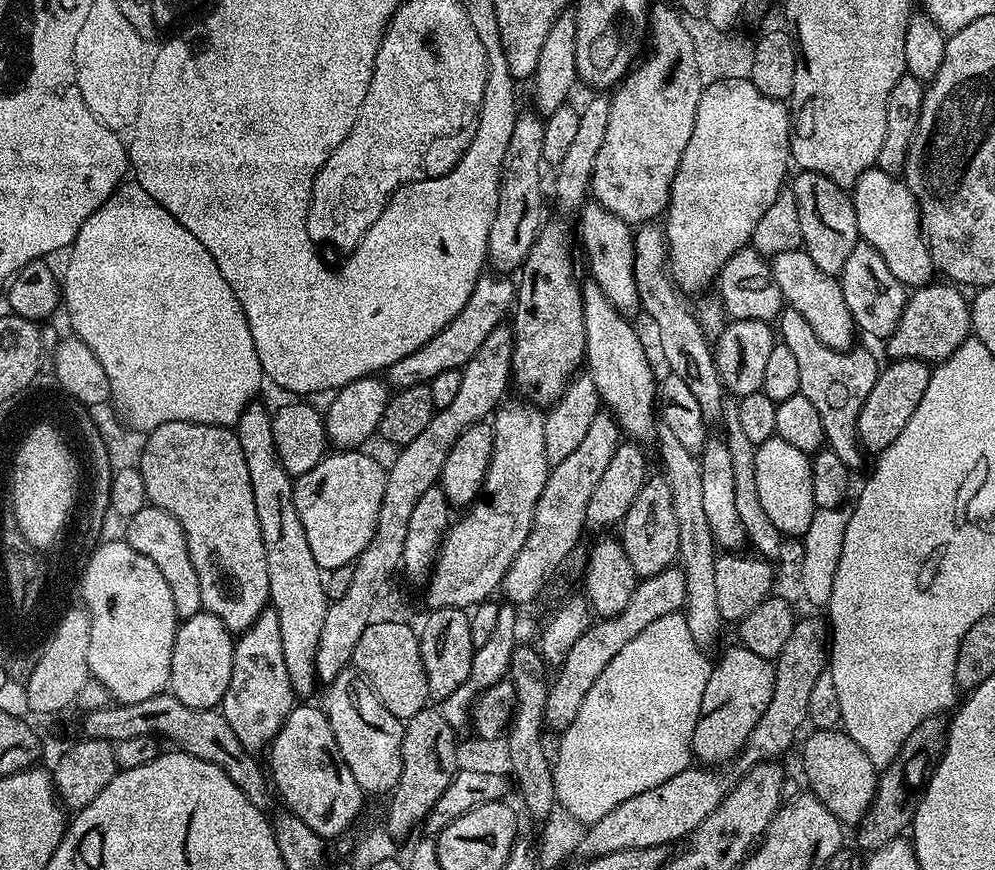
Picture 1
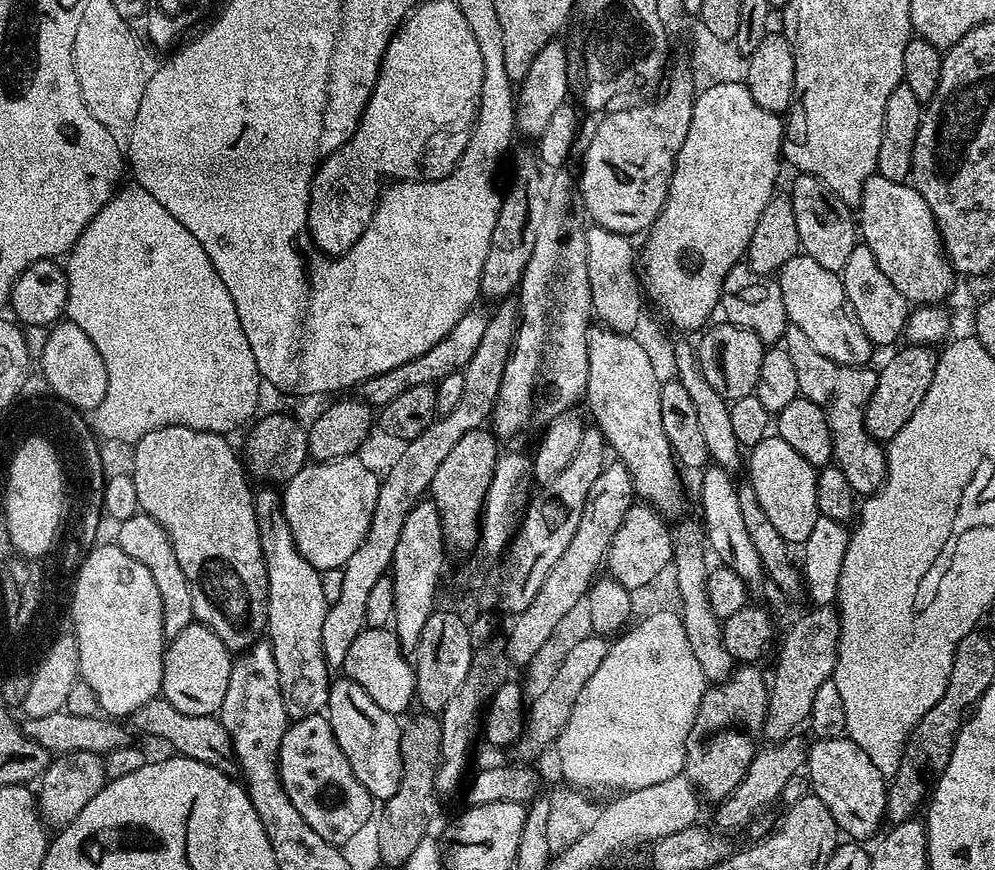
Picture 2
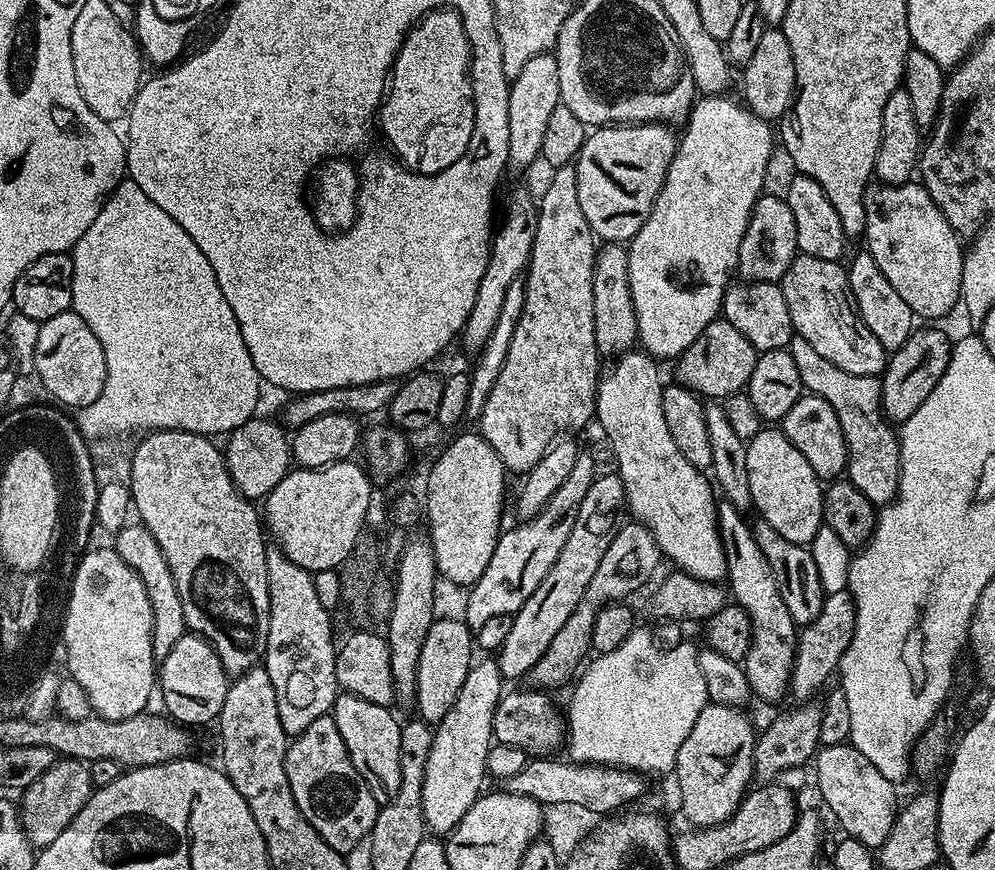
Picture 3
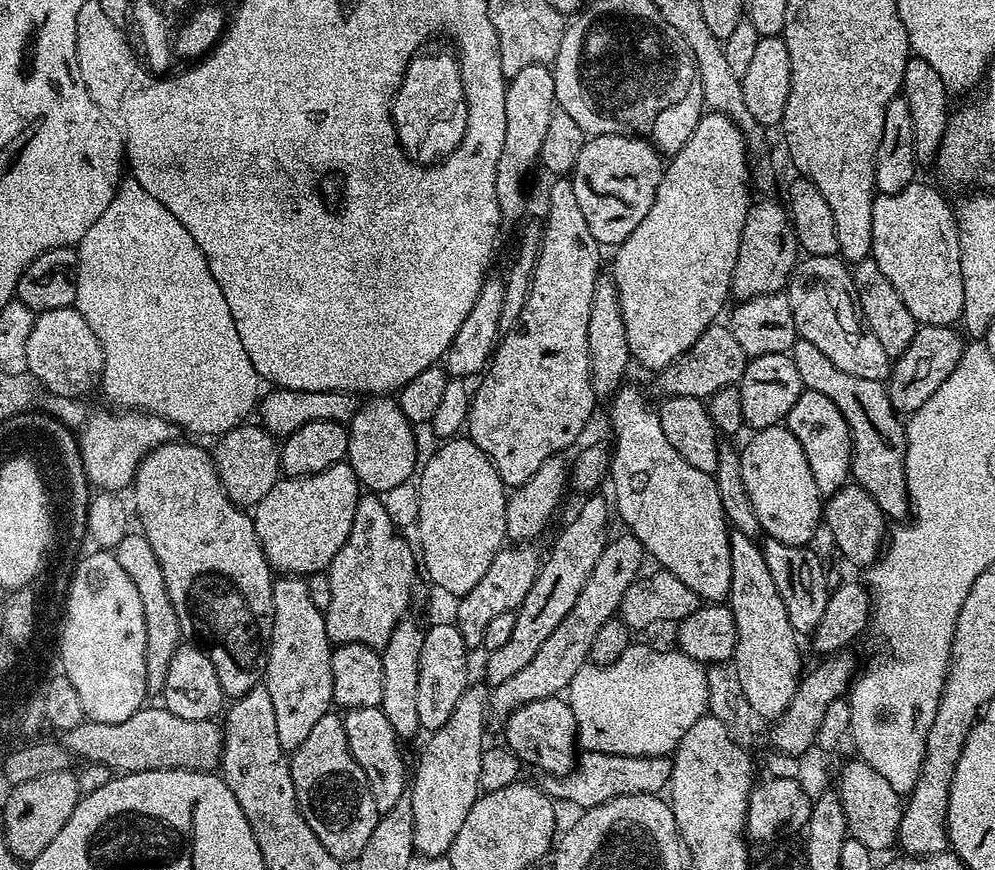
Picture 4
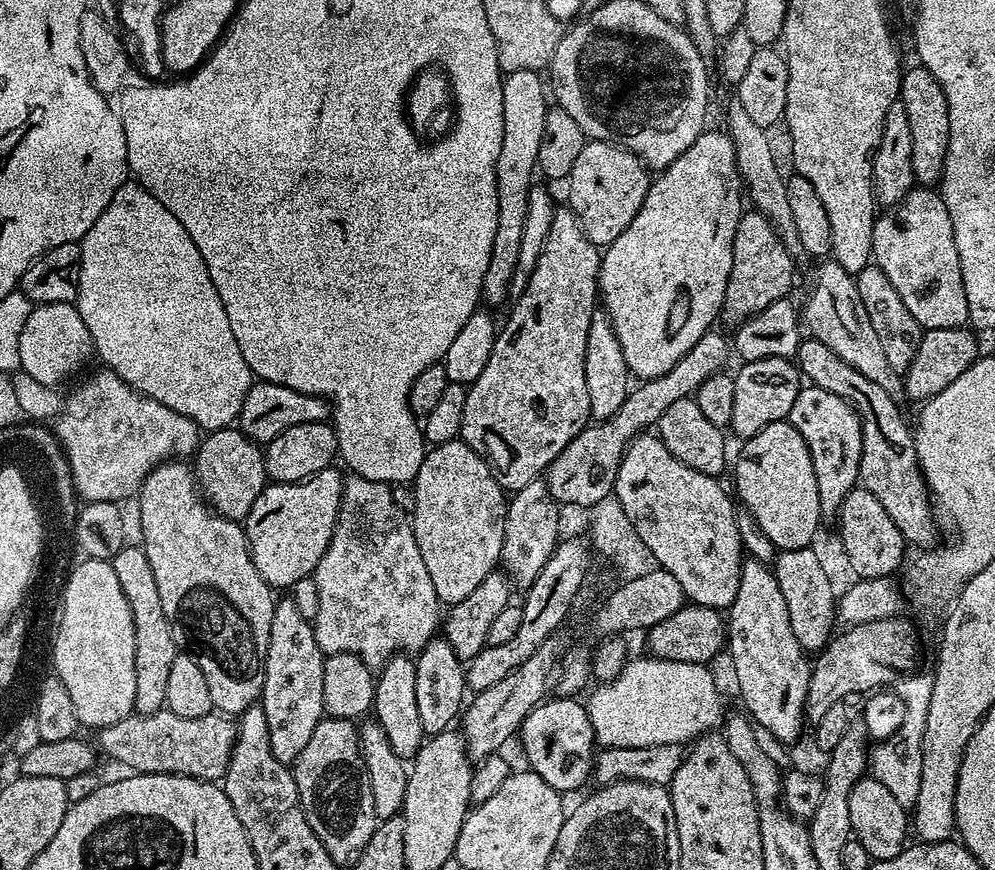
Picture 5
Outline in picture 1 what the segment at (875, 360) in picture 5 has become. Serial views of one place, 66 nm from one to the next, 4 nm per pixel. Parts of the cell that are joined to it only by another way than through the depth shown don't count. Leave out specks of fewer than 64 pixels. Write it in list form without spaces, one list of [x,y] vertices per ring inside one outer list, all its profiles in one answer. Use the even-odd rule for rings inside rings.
[[[803,248],[782,251],[771,257],[770,267],[785,303],[806,318],[818,340],[831,349],[847,351],[853,345],[852,336],[856,334],[856,327],[846,306],[839,279],[820,270]]]

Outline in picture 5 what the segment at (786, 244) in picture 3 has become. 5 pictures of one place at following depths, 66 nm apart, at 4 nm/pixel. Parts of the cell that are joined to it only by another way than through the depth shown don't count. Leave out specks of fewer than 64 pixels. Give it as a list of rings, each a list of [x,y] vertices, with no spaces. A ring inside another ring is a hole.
[[[759,210],[745,211],[738,222],[738,230],[732,243],[732,269],[724,295],[725,313],[743,322],[758,310],[770,306],[770,302],[785,299],[792,288],[792,264],[794,257],[780,241],[772,224]]]

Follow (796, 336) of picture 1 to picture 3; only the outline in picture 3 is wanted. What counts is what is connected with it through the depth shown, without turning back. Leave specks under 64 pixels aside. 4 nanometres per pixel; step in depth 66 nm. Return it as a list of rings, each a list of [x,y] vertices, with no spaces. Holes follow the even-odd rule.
[[[799,338],[793,339],[790,351],[805,389],[811,395],[826,398],[826,402],[834,408],[834,414],[838,414],[848,451],[846,478],[855,488],[862,490],[862,494],[866,494],[871,504],[889,504],[896,497],[900,481],[900,442],[893,425],[885,420],[884,411],[880,409],[879,379],[840,370],[833,363],[826,362],[809,342]]]

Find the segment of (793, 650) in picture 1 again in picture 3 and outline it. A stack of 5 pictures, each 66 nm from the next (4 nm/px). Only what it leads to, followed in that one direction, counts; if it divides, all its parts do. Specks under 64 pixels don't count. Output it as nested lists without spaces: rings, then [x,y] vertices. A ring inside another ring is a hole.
[[[847,590],[838,594],[825,596],[822,610],[818,610],[818,618],[803,625],[796,637],[796,653],[794,666],[788,679],[788,692],[793,696],[793,701],[808,702],[816,690],[828,679],[833,679],[834,673],[839,669],[842,654],[846,654],[846,646],[850,646],[850,638],[854,632],[854,602],[852,595]]]

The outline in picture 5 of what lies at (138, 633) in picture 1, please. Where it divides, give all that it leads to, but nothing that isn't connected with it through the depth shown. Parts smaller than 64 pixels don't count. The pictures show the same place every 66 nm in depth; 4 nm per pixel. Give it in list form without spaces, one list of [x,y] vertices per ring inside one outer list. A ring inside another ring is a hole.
[[[87,558],[81,561],[77,568],[75,565],[67,573],[64,581],[62,602],[68,612],[64,612],[60,644],[56,644],[54,661],[58,665],[56,673],[64,676],[64,684],[68,684],[70,699],[78,710],[79,723],[84,728],[99,730],[114,722],[122,722],[122,718],[134,712],[134,618],[130,614],[130,602],[126,602],[126,594],[118,584],[118,574],[114,574],[111,562]]]

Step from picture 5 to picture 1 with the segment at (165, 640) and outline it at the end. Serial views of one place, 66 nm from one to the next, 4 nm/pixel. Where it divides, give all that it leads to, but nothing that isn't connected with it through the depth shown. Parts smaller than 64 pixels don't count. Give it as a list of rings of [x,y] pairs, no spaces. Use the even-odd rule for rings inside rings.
[[[145,506],[138,514],[127,517],[128,529],[122,532],[123,539],[138,554],[146,554],[154,566],[158,566],[162,578],[166,578],[166,586],[170,586],[170,595],[174,597],[174,610],[180,620],[188,620],[202,611],[202,590],[198,590],[198,574],[194,574],[194,562],[190,562],[190,550],[186,546],[186,534],[174,518],[174,514],[165,508]]]

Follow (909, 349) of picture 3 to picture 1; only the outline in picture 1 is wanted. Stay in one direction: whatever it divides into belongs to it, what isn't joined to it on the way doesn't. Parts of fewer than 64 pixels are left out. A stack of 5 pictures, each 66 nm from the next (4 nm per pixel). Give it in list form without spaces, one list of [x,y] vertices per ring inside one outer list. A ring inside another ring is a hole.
[[[892,360],[881,367],[878,378],[874,382],[874,390],[862,402],[856,438],[865,453],[879,454],[902,434],[906,422],[910,422],[910,414],[918,410],[918,402],[922,402],[922,394],[926,394],[926,386],[930,386],[932,368],[922,360]]]

